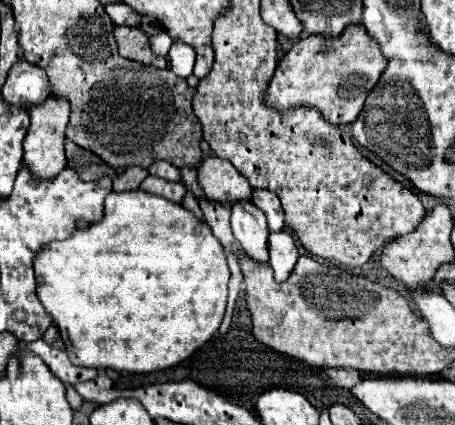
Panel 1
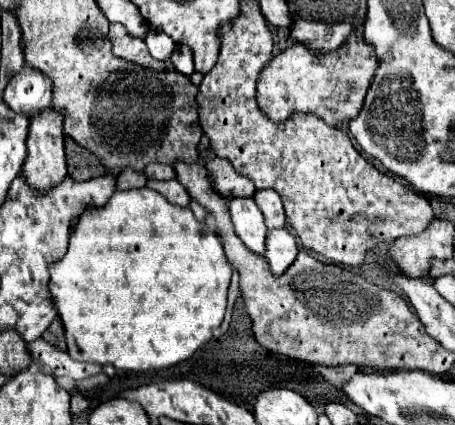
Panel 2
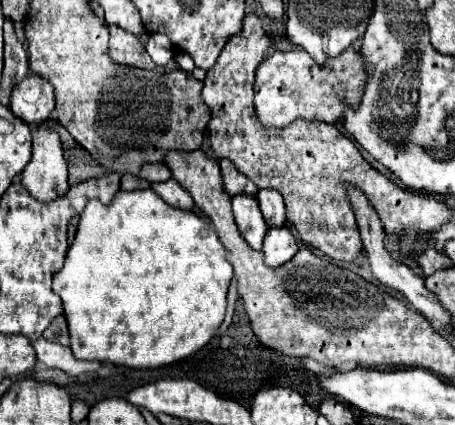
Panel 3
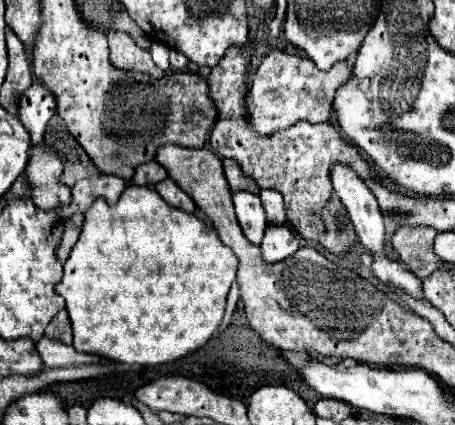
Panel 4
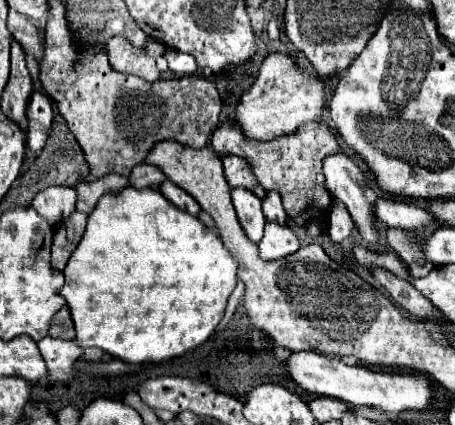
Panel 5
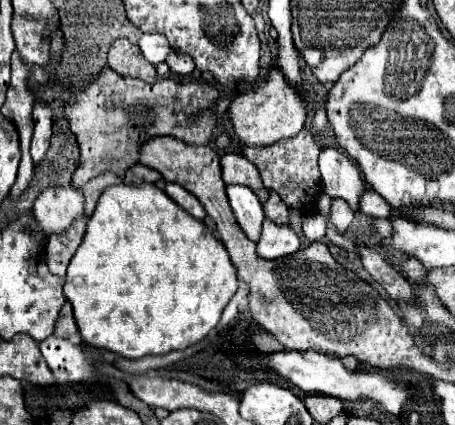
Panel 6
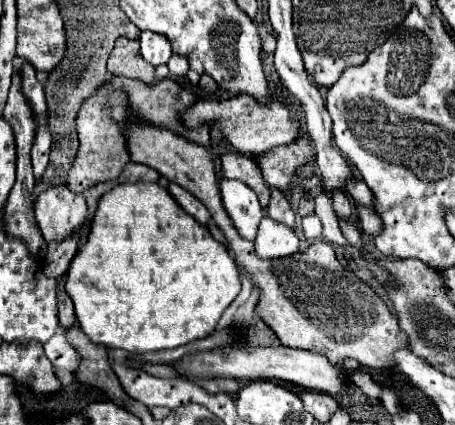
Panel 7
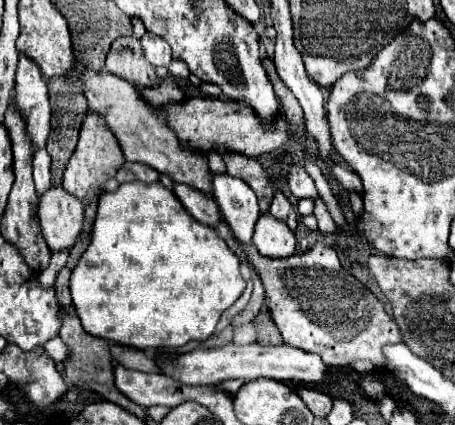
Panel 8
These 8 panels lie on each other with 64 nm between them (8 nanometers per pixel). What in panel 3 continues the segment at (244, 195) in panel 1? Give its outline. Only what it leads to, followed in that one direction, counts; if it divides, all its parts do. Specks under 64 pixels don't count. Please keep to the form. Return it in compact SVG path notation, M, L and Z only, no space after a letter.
M220 160L220 170L222 170L222 176L224 176L224 188L230 196L234 194L252 194L256 196L258 188L254 186L252 180L248 180L242 172L236 170L236 166L230 162L230 160Z

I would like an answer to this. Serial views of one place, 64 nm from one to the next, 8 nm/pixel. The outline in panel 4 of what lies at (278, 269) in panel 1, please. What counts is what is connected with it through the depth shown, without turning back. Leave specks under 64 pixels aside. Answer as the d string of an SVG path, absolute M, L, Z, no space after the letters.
M268 226L260 248L266 262L280 262L292 256L300 246L294 232L288 226Z

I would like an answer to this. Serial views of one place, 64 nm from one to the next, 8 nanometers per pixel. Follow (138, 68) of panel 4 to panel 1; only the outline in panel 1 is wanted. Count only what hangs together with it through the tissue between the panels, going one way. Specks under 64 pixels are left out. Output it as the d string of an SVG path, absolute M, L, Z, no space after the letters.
M114 26L114 38L118 42L118 54L128 60L136 60L142 64L166 66L166 60L160 60L152 54L148 46L148 36L138 28L128 26Z

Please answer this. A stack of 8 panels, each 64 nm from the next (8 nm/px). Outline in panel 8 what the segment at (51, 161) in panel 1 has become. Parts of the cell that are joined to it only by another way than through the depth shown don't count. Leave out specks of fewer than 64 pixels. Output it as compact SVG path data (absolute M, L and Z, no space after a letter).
M60 186L50 188L40 196L38 218L48 248L52 252L68 250L76 244L76 238L82 232L84 202L76 200Z

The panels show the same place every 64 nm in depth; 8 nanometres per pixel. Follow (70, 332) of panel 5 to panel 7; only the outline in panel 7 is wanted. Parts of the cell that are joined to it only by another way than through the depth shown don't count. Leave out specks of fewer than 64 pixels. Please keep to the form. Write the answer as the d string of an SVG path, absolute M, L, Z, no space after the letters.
M62 274L62 276L58 278L58 282L60 282L60 290L58 290L60 324L62 324L64 328L68 328L68 326L72 326L72 324L76 322L76 318L74 318L74 306L72 306L72 300L70 300L70 296L68 296L68 294L66 294L66 290L64 290L64 284L66 284L66 274Z

